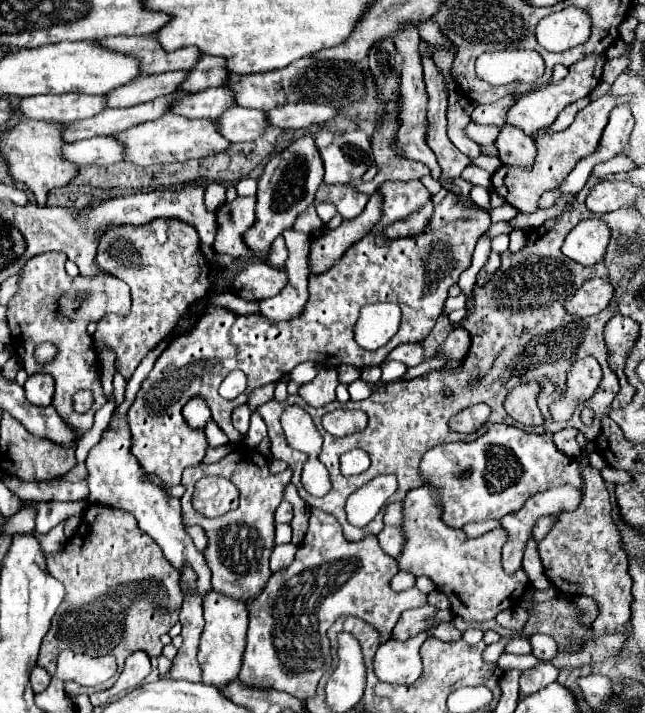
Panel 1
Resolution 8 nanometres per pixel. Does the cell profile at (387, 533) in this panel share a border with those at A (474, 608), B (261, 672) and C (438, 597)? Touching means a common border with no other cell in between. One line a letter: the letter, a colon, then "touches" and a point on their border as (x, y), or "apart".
A: touches (405, 541)
B: touches (384, 550)
C: apart

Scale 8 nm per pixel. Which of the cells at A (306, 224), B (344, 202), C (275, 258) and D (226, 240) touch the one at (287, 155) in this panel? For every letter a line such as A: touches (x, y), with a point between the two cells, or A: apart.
A: touches (301, 213)
B: touches (317, 191)
C: touches (272, 242)
D: touches (251, 225)

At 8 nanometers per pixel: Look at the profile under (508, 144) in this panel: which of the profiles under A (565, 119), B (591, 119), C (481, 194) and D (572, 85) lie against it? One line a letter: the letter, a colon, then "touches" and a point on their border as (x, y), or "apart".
A: apart
B: touches (533, 159)
C: apart
D: touches (520, 129)

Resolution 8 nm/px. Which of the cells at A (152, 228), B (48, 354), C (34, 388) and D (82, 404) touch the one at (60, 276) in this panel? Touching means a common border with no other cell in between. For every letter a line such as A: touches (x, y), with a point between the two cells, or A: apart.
A: touches (130, 297)
B: touches (49, 359)
C: touches (53, 380)
D: touches (73, 401)

